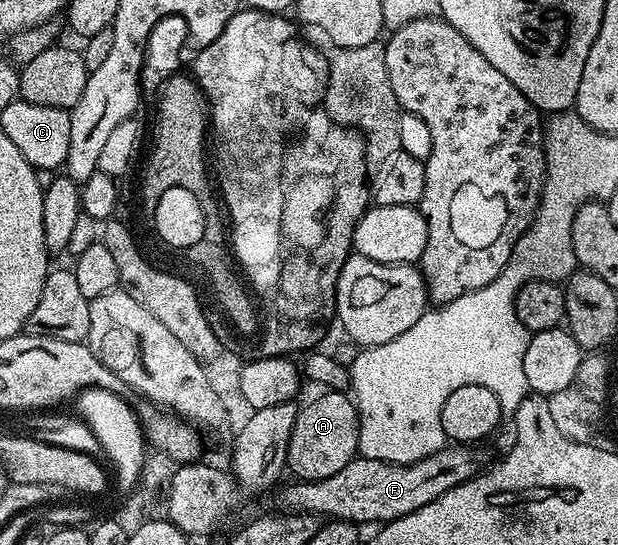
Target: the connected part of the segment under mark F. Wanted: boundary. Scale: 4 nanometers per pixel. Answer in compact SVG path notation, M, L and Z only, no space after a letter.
M445 447L412 465L394 465L357 455L337 475L329 475L329 479L296 480L295 485L285 486L279 493L278 508L288 513L314 513L320 519L337 521L396 521L475 476L475 457L467 449L470 448Z

